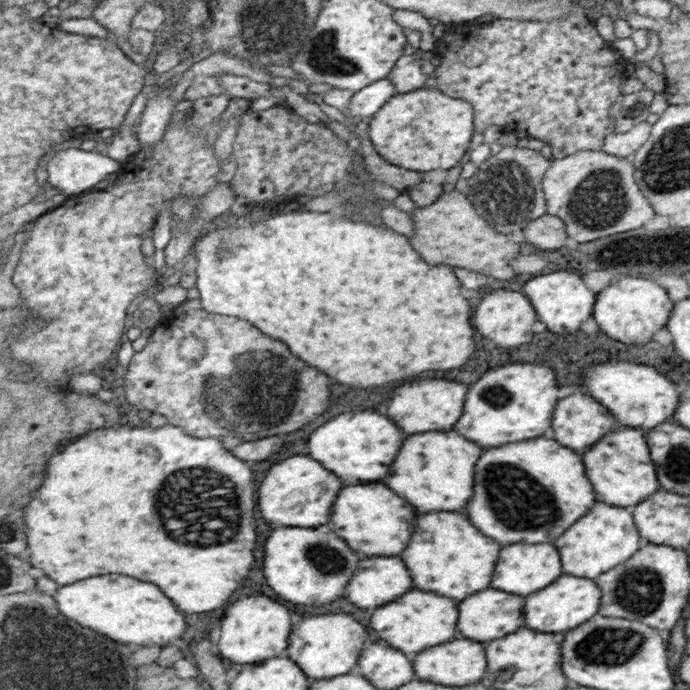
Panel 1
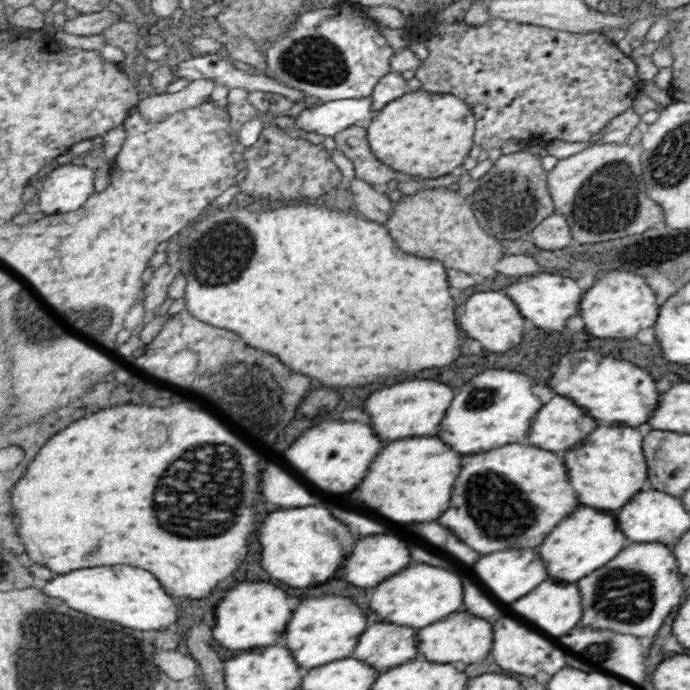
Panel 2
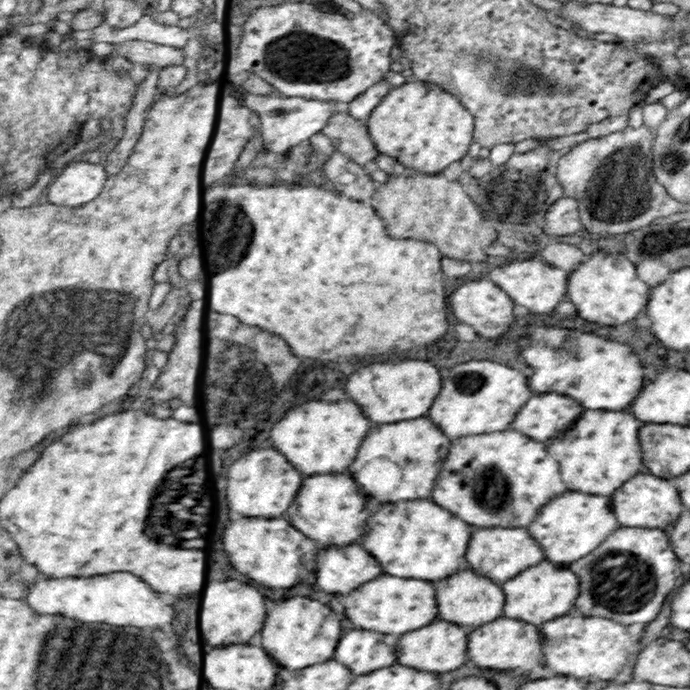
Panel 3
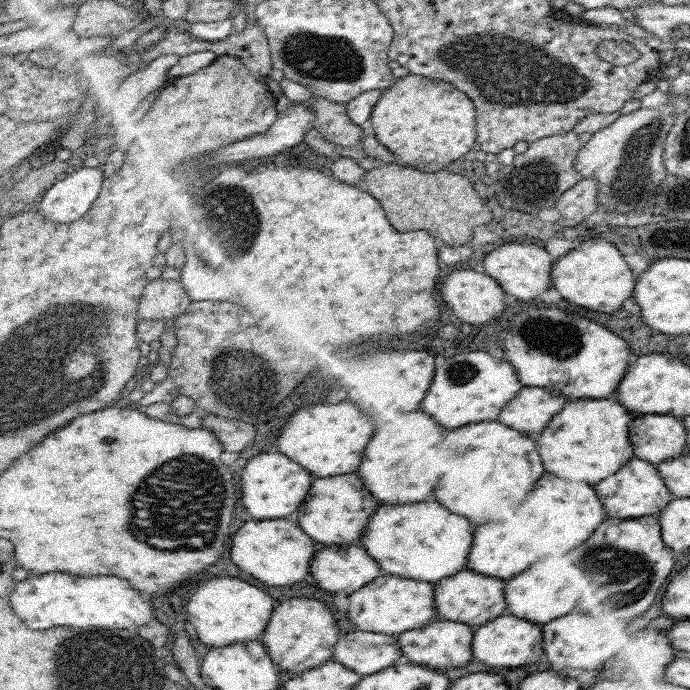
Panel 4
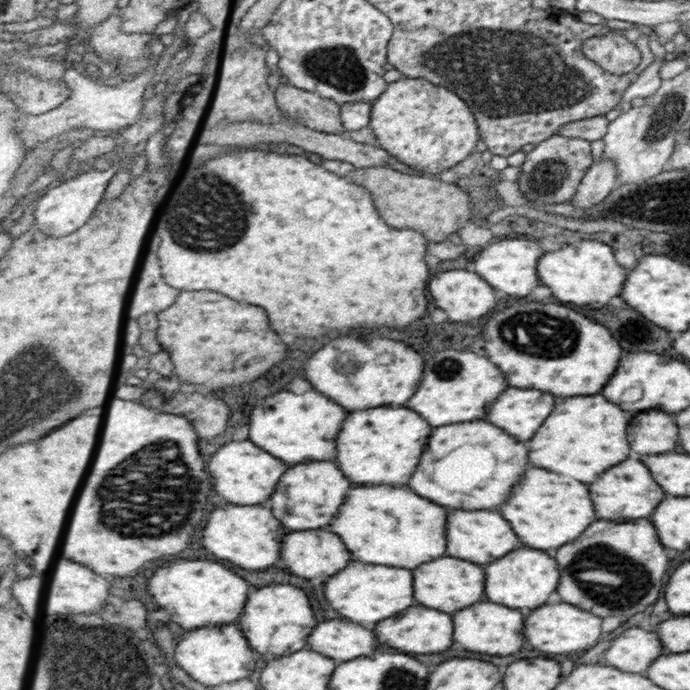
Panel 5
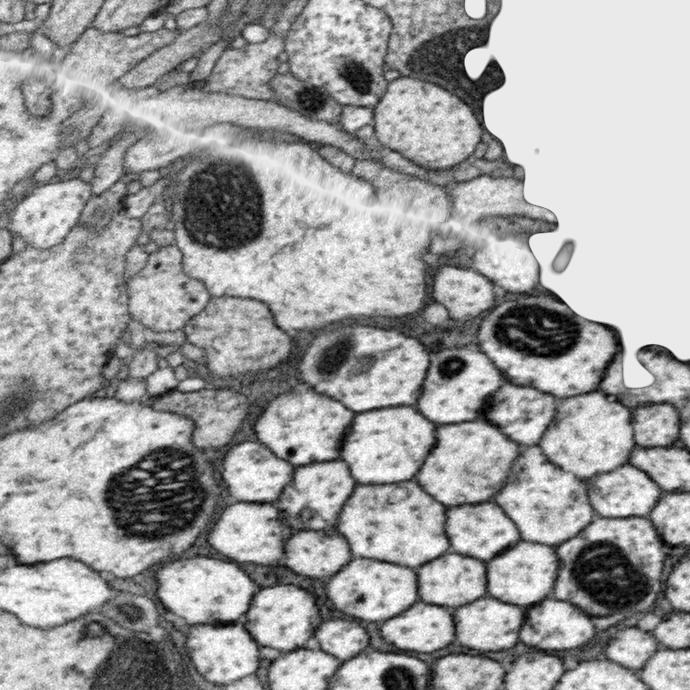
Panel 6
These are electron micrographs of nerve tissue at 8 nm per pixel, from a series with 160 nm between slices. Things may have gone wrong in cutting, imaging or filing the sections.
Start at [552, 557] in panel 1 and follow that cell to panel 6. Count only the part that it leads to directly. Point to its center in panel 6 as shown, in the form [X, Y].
[483, 531]

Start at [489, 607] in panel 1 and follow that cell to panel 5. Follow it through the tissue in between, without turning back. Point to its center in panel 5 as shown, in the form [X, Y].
[450, 585]

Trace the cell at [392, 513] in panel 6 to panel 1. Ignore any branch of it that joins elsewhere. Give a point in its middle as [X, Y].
[448, 555]

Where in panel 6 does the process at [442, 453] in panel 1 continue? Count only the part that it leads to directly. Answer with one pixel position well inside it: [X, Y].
[388, 446]

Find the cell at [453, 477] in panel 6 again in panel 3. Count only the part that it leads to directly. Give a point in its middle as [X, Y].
[502, 480]

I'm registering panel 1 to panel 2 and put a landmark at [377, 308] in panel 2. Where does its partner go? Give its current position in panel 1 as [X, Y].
[383, 300]

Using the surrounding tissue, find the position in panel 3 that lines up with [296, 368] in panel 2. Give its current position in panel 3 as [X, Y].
[292, 353]

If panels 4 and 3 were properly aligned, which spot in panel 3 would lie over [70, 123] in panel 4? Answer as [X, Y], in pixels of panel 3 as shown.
[73, 119]

